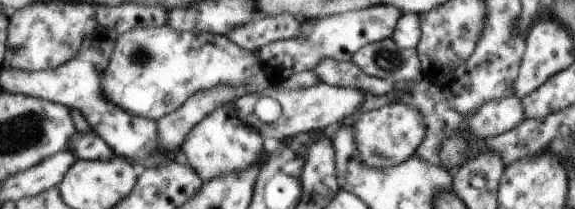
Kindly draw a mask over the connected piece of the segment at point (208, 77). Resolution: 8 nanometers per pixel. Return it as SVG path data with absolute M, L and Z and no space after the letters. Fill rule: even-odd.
M140 26L117 37L109 66L106 69L107 73L104 73L103 77L103 89L107 91L106 98L131 114L150 118L156 123L161 117L182 108L192 96L199 92L226 86L238 90L240 92L237 95L238 98L263 92L273 86L261 67L257 53L242 49L227 36L217 37L206 32L179 32L170 26Z

